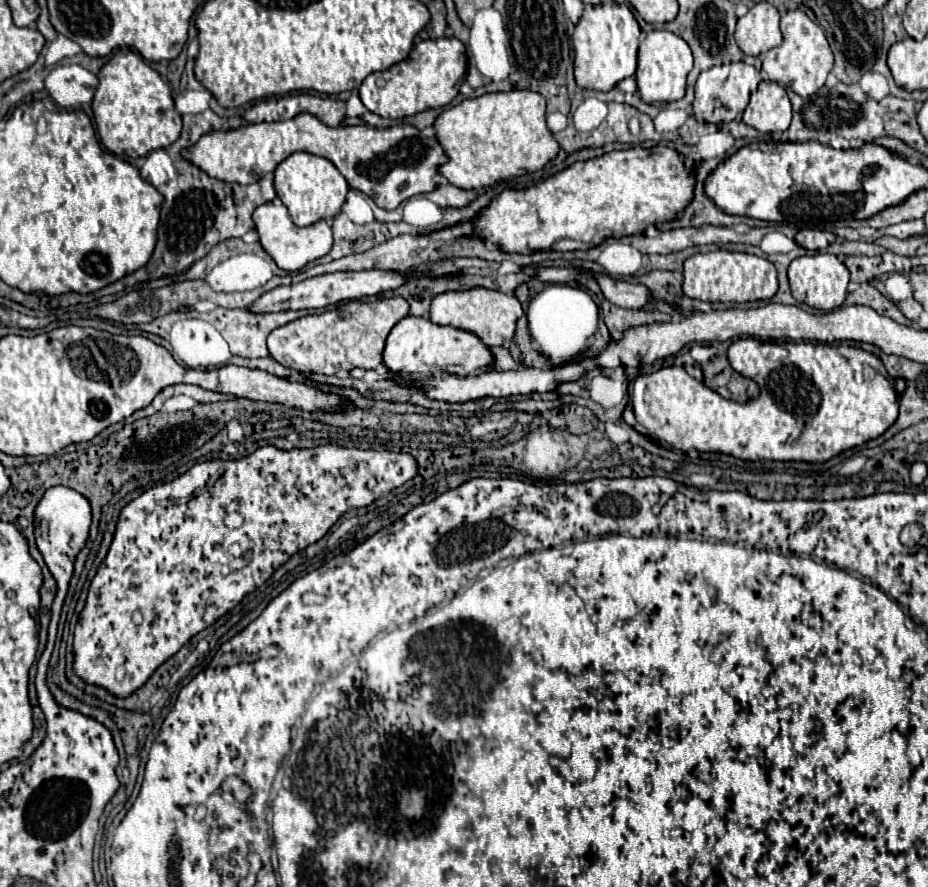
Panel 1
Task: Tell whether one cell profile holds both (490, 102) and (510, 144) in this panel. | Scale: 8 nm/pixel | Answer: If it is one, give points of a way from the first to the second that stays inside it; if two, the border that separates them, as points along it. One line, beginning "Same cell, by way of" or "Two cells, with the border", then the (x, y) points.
Same cell, by way of (483, 137)

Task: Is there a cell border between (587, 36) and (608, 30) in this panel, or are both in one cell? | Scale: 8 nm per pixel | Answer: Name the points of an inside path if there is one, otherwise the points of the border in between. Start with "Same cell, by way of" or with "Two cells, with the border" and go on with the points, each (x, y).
Same cell, by way of (598, 28)

